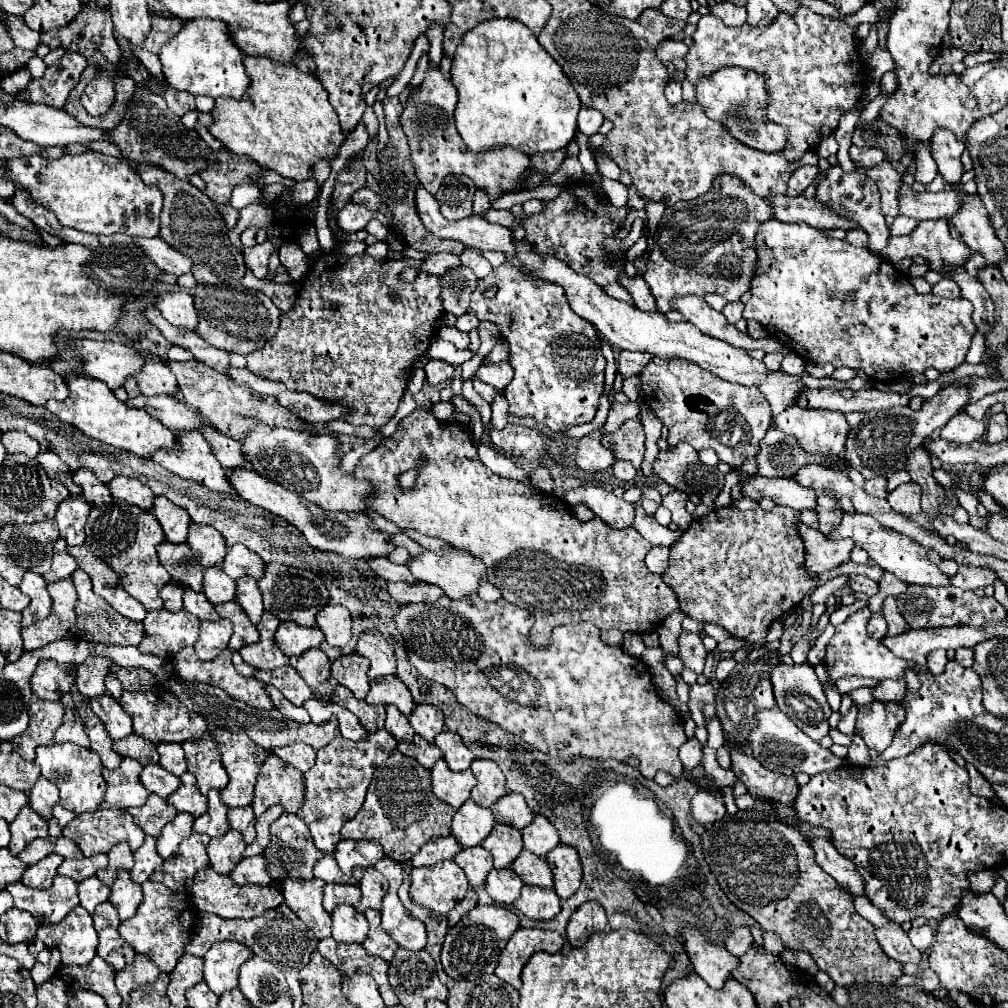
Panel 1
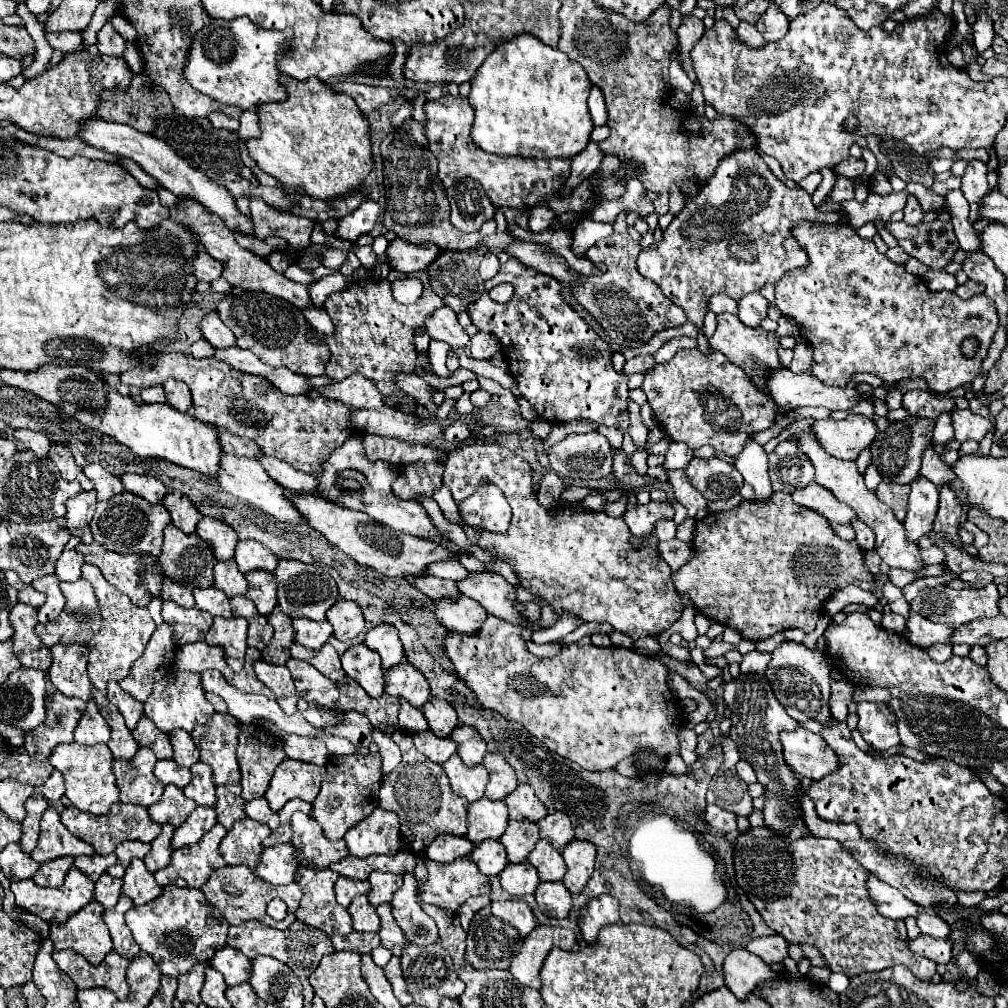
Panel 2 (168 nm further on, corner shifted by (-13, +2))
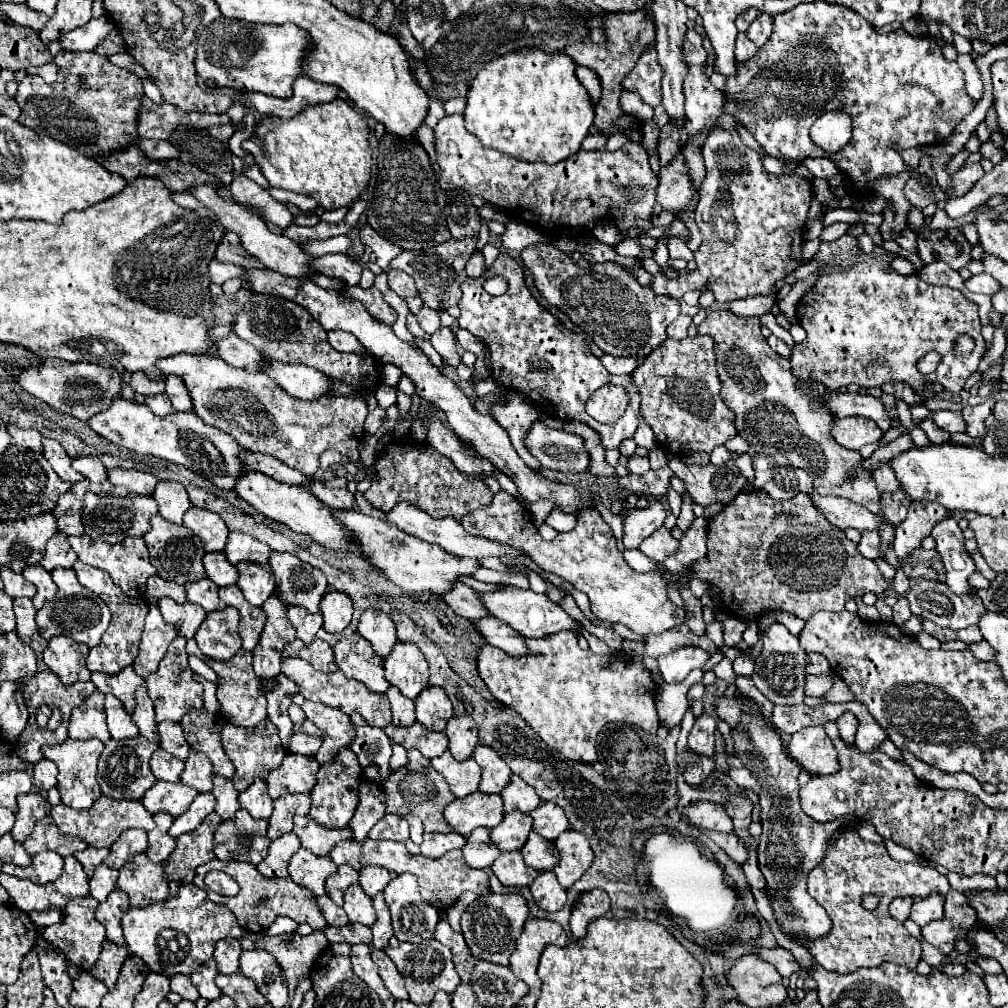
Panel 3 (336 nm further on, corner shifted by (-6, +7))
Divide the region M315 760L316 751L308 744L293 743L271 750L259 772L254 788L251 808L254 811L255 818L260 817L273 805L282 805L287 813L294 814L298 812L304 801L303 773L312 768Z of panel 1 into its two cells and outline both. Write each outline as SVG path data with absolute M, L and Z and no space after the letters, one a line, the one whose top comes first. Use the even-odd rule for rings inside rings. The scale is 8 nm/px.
M293 743L287 746L274 748L271 753L276 754L283 762L291 764L293 768L306 773L312 768L316 760L316 751L312 746L303 743Z
M270 752L254 788L251 808L255 818L273 805L282 805L287 813L298 812L303 805L304 791L303 772Z

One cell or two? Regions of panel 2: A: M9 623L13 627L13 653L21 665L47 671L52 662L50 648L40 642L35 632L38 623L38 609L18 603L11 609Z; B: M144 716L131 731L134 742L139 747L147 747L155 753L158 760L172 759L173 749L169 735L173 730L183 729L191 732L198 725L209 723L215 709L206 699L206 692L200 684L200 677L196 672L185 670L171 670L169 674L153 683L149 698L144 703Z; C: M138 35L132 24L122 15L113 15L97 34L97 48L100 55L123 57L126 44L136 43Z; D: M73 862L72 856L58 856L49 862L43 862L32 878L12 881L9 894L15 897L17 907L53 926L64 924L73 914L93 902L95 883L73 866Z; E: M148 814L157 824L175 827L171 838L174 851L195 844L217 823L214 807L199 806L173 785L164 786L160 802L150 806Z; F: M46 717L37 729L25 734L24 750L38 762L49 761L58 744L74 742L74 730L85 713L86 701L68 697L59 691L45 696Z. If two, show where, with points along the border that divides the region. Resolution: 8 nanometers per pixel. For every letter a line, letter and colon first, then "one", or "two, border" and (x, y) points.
A: one
B: two, border (144, 714), (155, 724), (167, 735)
C: two, border (110, 19), (114, 29), (127, 43)
D: two, border (73, 866), (66, 872), (63, 883), (59, 886), (38, 885), (32, 878)
E: two, border (198, 805), (186, 818), (175, 828)
F: one

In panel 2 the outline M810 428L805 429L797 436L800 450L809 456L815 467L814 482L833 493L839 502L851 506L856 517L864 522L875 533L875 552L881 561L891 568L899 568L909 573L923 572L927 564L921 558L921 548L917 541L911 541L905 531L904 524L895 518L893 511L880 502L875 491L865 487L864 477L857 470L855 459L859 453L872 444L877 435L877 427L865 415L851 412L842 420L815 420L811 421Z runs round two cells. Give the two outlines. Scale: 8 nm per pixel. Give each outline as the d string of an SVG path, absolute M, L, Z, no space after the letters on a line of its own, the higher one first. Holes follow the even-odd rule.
M851 412L842 420L811 421L810 430L821 448L834 458L853 460L872 444L877 427L865 415Z
M805 429L797 436L800 450L809 456L813 466L815 467L814 482L833 493L833 497L839 502L851 506L855 510L856 517L864 522L869 529L875 533L875 552L881 557L881 561L888 564L891 568L899 568L909 573L923 572L927 564L921 558L921 548L917 541L911 541L905 531L904 524L895 518L893 511L887 505L880 502L875 491L870 491L865 487L864 477L857 470L856 462L853 460L842 460L834 458L827 453L819 442L814 438L811 430Z

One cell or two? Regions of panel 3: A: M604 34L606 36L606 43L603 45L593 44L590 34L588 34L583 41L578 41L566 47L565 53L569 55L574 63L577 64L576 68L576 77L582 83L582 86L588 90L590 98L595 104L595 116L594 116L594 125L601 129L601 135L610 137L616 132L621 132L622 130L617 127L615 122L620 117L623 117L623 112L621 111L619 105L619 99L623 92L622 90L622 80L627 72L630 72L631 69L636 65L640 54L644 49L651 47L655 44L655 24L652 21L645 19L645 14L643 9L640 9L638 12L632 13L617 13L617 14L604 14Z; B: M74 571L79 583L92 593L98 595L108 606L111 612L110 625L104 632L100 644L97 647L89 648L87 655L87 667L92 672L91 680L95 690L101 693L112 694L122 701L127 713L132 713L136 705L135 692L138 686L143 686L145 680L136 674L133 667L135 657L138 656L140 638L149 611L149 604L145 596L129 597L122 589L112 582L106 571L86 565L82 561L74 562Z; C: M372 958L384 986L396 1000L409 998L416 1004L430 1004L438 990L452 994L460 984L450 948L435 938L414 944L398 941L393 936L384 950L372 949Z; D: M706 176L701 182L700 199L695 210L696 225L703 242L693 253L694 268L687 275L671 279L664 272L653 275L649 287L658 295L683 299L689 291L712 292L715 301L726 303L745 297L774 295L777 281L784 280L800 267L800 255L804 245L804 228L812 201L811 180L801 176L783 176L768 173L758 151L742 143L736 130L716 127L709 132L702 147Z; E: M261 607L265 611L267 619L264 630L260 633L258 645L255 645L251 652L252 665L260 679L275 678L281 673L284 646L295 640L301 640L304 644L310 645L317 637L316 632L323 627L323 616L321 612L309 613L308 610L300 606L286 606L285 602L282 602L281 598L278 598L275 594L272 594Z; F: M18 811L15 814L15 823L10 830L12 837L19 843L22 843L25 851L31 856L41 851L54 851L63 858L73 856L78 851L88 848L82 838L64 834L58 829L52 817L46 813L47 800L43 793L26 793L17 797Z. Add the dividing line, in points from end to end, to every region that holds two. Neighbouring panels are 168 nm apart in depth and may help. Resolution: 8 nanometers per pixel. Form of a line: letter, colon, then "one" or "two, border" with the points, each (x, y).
A: two, border (577, 66), (588, 66), (599, 77), (601, 91), (599, 99), (594, 103)
B: two, border (132, 665), (125, 666), (118, 672), (113, 673), (92, 672)
C: two, border (383, 950), (403, 978), (404, 988), (409, 997)
D: one
E: two, border (287, 606), (286, 615), (296, 633), (297, 639)
F: two, border (46, 813), (34, 825), (22, 843)

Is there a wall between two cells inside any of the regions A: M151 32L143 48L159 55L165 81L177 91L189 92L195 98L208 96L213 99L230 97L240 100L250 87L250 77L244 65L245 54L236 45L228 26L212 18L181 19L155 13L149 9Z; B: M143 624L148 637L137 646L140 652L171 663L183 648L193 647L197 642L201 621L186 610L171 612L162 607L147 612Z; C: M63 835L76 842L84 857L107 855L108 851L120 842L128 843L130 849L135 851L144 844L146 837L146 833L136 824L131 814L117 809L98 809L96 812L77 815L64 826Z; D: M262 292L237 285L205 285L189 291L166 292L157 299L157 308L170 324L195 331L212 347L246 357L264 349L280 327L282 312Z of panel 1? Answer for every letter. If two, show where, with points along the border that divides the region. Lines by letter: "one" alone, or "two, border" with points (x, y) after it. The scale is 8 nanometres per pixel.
A: two, border (183, 21), (181, 28), (160, 49), (159, 55)
B: one
C: one
D: two, border (192, 292), (193, 305), (198, 316), (195, 330)

